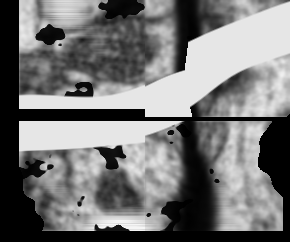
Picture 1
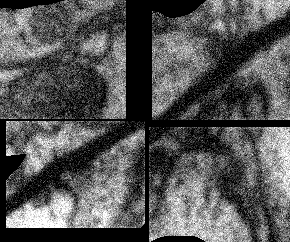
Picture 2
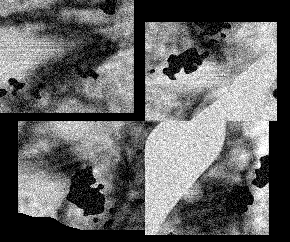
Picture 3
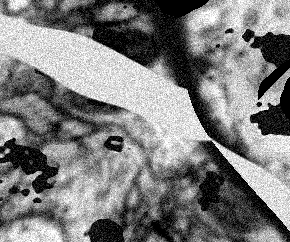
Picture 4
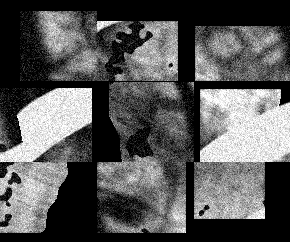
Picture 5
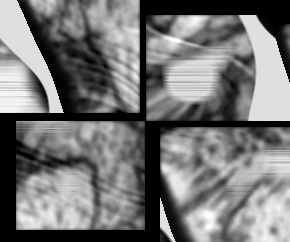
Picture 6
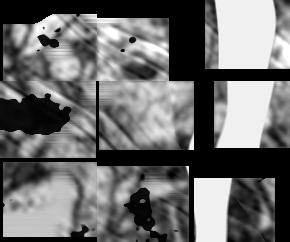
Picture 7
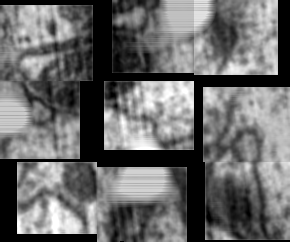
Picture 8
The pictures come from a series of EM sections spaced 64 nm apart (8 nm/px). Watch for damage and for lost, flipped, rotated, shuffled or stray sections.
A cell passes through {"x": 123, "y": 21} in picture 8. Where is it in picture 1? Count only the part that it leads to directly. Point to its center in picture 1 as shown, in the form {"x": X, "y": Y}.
{"x": 156, "y": 5}

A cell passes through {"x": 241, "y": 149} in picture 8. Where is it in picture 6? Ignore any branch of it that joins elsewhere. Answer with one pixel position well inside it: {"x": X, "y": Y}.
{"x": 74, "y": 23}

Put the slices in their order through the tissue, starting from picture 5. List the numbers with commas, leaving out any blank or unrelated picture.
5, 7, 6, 4, 3, 8, 2, 1

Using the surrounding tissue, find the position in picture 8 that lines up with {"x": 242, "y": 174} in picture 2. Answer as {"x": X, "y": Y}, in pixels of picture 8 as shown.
{"x": 243, "y": 191}

